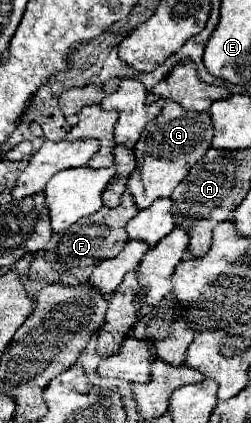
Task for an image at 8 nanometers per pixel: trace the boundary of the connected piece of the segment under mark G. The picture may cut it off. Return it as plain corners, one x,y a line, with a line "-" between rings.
166,102
156,120
152,120
134,146
136,170
128,176
128,192
138,210
148,208
158,198
168,198
186,178
188,170
206,154
212,142
212,120
206,112
192,112
174,102

